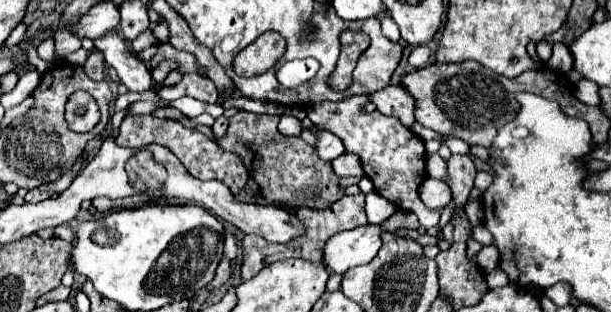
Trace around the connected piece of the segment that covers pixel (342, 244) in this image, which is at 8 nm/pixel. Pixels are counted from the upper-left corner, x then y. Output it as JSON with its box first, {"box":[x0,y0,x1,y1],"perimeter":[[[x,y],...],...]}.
{"box":[322,225,380,275],"perimeter":[[[366,225],[336,233],[336,237],[330,237],[328,245],[324,245],[322,263],[326,269],[342,275],[350,267],[372,261],[380,249],[380,231],[380,225]]]}

